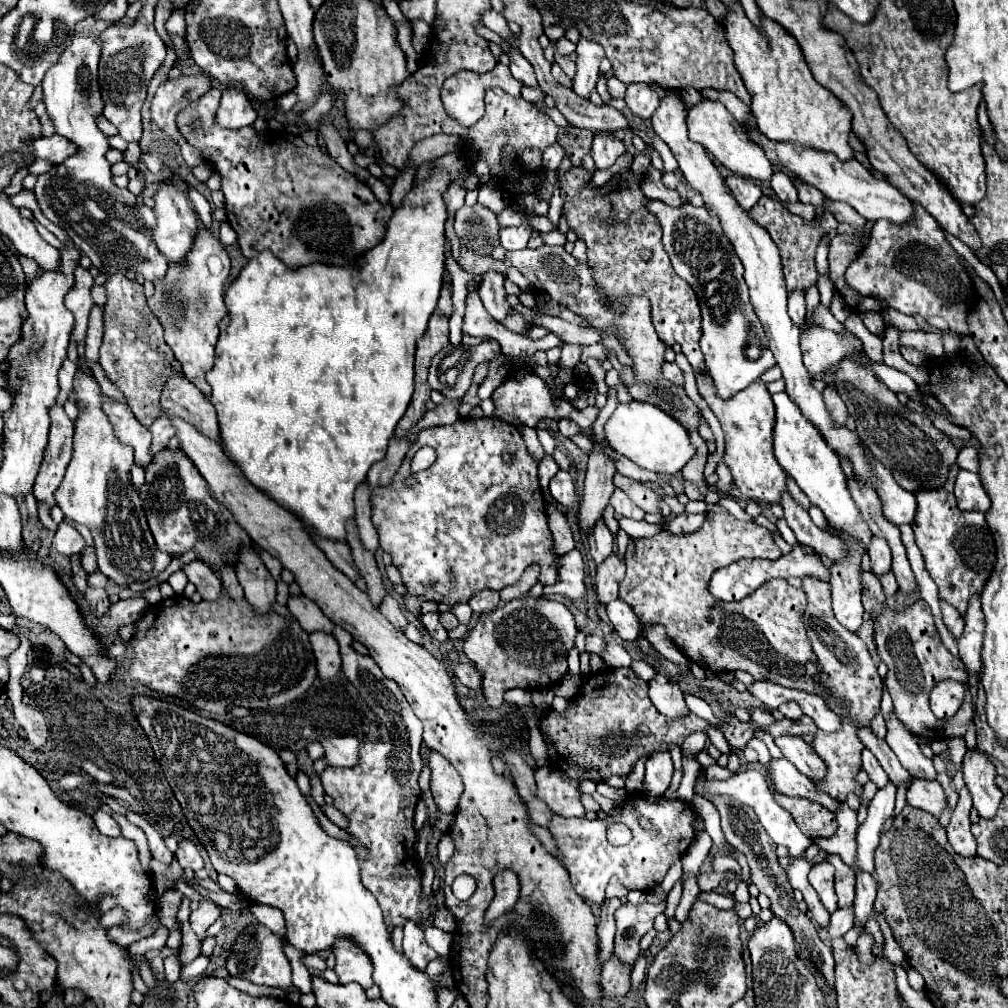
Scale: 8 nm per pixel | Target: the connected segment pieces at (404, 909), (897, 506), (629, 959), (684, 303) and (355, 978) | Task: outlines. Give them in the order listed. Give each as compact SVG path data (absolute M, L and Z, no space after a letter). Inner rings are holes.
M335 625L332 635L336 638L340 654L342 654L342 672L346 678L354 684L362 700L370 706L370 710L376 712L380 722L388 726L390 732L390 742L388 744L362 744L360 746L360 762L354 768L326 768L320 776L322 786L326 794L334 798L334 806L350 818L350 826L346 828L352 836L356 836L368 850L370 858L360 862L362 866L362 882L364 886L376 896L382 912L384 912L384 922L388 930L392 932L394 926L404 926L404 922L410 918L416 924L422 924L430 916L430 902L420 898L420 860L414 852L414 842L416 842L416 830L412 826L412 816L414 816L414 806L420 798L420 786L418 786L418 776L422 770L422 756L420 756L420 744L422 744L422 722L416 718L412 712L410 704L406 702L402 690L394 680L388 680L378 664L370 656L362 656L352 650L350 642L352 636L341 626Z
M872 458L870 464L880 480L878 496L880 496L882 506L884 506L884 516L898 526L912 524L914 516L916 516L916 508L918 508L914 494L898 488L892 472L884 464L880 464L876 458Z
M666 900L658 904L622 904L616 912L616 942L614 956L626 966L634 966L640 956L640 938L654 928L654 918L658 912L666 910Z
M570 168L560 176L560 184L566 190L564 216L568 226L584 236L588 246L588 264L594 266L594 278L598 280L600 292L614 302L624 294L644 294L652 302L652 324L656 328L658 338L672 346L680 344L692 368L700 368L704 356L700 352L700 306L692 286L682 280L666 256L662 248L662 228L654 214L644 208L646 196L640 190L640 178L636 178L630 170L620 174L620 180L628 182L626 190L612 190L606 198L598 198L594 188L588 188L592 172L580 168ZM642 250L650 250L652 258L646 262L642 258Z
M340 940L332 948L332 952L336 956L334 972L342 984L358 982L362 988L370 988L374 984L370 958L356 944L350 944L348 940Z

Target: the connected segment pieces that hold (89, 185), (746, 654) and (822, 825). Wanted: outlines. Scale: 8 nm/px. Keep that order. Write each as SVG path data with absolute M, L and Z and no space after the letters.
M86 18L80 24L76 24L74 38L72 38L70 46L60 54L58 62L46 72L46 78L42 80L44 104L46 104L46 112L54 124L54 132L68 138L78 150L70 158L66 158L60 166L52 166L52 172L50 172L52 176L38 176L38 182L34 186L34 196L38 200L42 214L50 222L54 222L62 230L66 230L66 234L72 238L72 242L92 260L92 264L100 272L110 274L110 272L132 270L132 272L142 274L146 280L156 282L156 280L162 280L162 276L166 274L168 262L158 252L156 244L150 240L150 230L154 228L154 212L146 204L138 202L138 198L132 192L122 190L112 182L110 162L106 160L106 152L110 150L108 136L104 136L96 126L96 118L98 118L98 114L102 114L102 96L100 96L100 88L98 88L98 60L100 60L98 38L106 30L106 26L108 24L104 24L102 20L96 20L96 18Z
M714 506L702 528L694 534L672 534L668 530L658 532L652 538L630 538L626 548L626 576L620 582L620 598L632 606L640 620L640 630L644 632L648 626L662 624L666 628L672 644L688 656L692 662L700 664L704 669L722 674L744 670L754 676L754 680L770 680L786 688L798 688L810 694L818 694L818 662L812 652L810 640L806 636L802 624L802 612L806 608L806 594L800 588L792 588L786 580L774 578L760 586L754 594L744 598L742 602L722 602L714 598L708 590L710 576L720 566L728 566L742 558L768 558L778 560L782 556L780 548L772 540L772 532L756 522L736 520L722 506Z
M774 794L774 800L792 814L794 822L806 836L810 838L834 836L838 828L836 816L828 808L822 808L818 802L806 798L788 798L782 794Z

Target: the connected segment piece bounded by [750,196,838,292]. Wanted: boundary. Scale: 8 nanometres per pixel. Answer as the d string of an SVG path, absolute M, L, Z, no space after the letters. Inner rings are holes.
M762 196L756 206L750 210L750 216L770 232L772 240L778 244L780 250L780 258L782 258L782 268L784 268L784 280L786 280L786 288L788 292L806 292L808 288L818 284L818 272L814 266L814 252L816 246L820 242L820 238L838 226L838 222L834 220L834 216L830 212L825 211L820 218L804 220L792 212L788 212L788 208L780 202L780 200L772 200L768 196Z

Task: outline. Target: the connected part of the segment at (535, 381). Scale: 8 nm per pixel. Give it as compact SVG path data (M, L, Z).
M510 370L506 380L494 390L492 400L496 404L496 412L494 412L496 418L506 420L506 422L520 418L526 426L536 426L538 420L542 420L542 418L552 418L552 420L568 418L568 420L574 420L580 428L590 428L594 424L598 412L600 412L596 406L588 406L586 410L580 412L566 398L552 398L546 382L540 376L526 372L526 370Z

